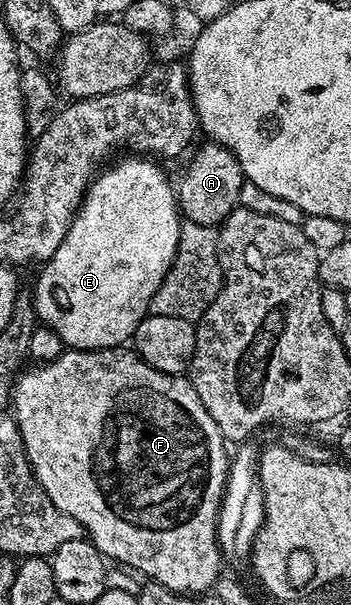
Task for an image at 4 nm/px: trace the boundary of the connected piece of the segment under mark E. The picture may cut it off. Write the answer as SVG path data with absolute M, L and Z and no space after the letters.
M131 154L126 157L128 160L114 161L115 168L108 172L100 171L91 181L91 187L87 189L87 194L83 198L83 206L80 208L75 221L69 226L69 234L65 234L65 242L57 246L57 254L42 265L39 281L33 287L33 299L35 302L35 315L46 327L51 328L57 334L61 334L61 342L71 350L98 350L100 348L118 348L126 345L132 339L137 330L137 326L146 316L149 315L151 299L153 294L161 286L167 271L171 269L171 263L175 260L177 246L179 245L179 230L181 227L181 213L176 189L173 184L167 181L167 176L158 168L156 161L151 158L140 158Z

